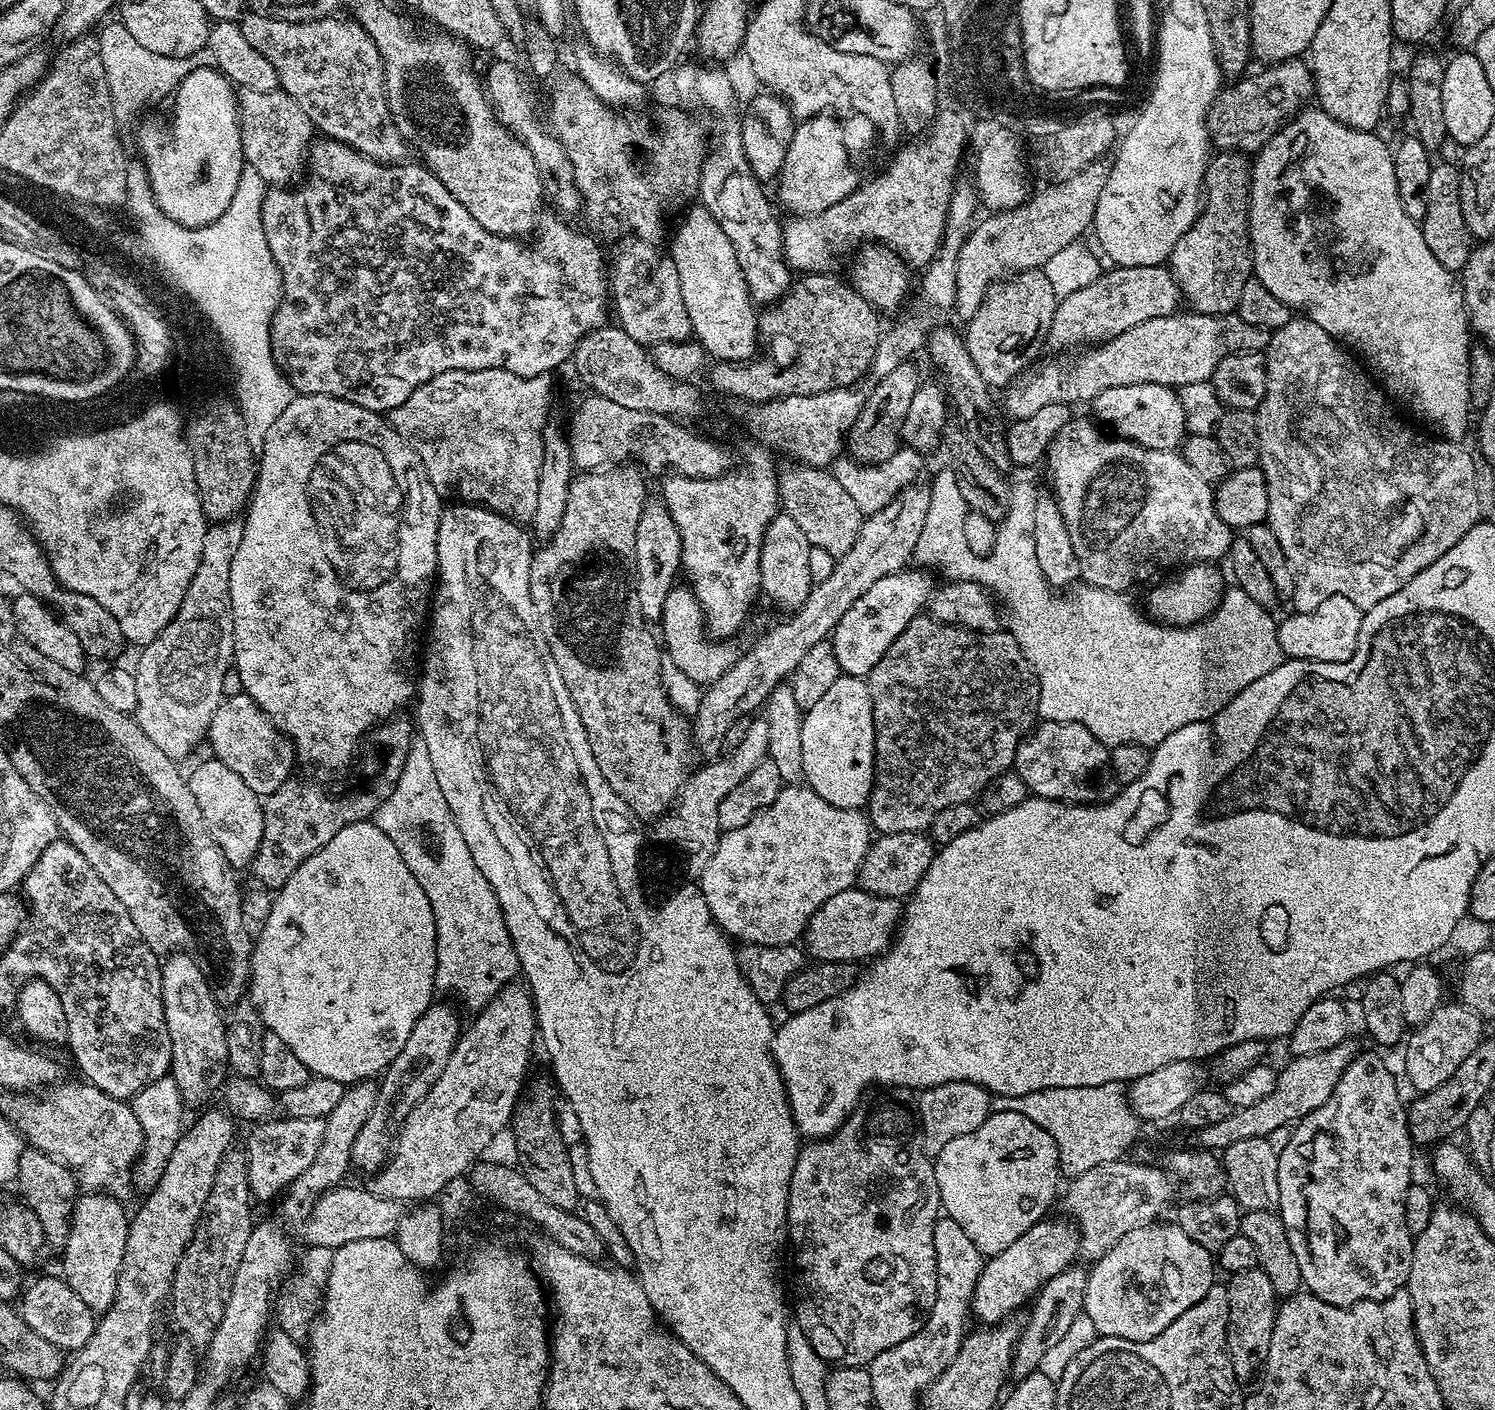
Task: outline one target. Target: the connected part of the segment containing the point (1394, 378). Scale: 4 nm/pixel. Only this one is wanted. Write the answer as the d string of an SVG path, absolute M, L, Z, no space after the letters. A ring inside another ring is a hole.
M1305 106L1260 147L1250 164L1252 189L1248 195L1248 237L1252 243L1252 270L1255 279L1260 280L1262 286L1266 286L1270 294L1274 294L1274 298L1281 300L1290 309L1301 308L1304 311L1301 313L1307 319L1318 322L1318 326L1322 326L1326 334L1330 334L1335 340L1340 341L1341 345L1347 346L1353 353L1363 357L1370 368L1372 363L1371 371L1377 377L1380 375L1384 379L1383 391L1397 405L1404 404L1406 411L1413 412L1420 420L1425 420L1437 437L1460 442L1465 439L1463 436L1467 432L1469 435L1470 432L1470 424L1468 428L1470 325L1468 311L1464 309L1464 289L1458 283L1457 277L1447 272L1442 262L1438 262L1438 258L1430 254L1430 246L1426 246L1423 227L1417 221L1406 218L1406 210L1402 210L1402 202L1398 194L1398 178L1394 178L1393 149L1387 148L1383 138L1375 136L1376 134L1372 130L1347 128L1342 122L1330 118L1330 114L1326 114L1319 106Z

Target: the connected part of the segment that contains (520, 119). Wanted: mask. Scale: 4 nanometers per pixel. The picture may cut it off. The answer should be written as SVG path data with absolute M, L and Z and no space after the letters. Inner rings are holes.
M496 62L487 74L484 74L484 85L497 119L517 139L523 140L541 173L547 177L552 176L554 202L563 211L563 215L571 216L570 214L578 211L580 204L582 205L582 197L573 178L573 166L570 165L564 147L558 143L551 131L545 128L541 117L539 120L517 70L508 62Z

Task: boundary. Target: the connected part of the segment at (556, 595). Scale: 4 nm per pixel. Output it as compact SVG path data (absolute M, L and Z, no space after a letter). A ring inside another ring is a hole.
M612 466L607 470L584 470L573 475L566 498L566 512L562 514L562 522L555 534L547 537L541 543L544 545L541 548L539 545L532 553L528 589L540 633L554 658L554 666L558 666L558 674L562 674L562 682L566 682L566 690L574 702L574 710L578 710L578 718L582 718L586 738L590 742L590 750L594 754L594 762L598 762L598 770L602 770L602 778L606 778L610 790L614 790L614 794L618 794L618 798L622 798L622 802L626 802L626 806L631 810L633 817L639 818L641 821L644 819L648 820L647 822L655 822L676 803L676 798L680 794L680 787L688 779L690 769L693 767L694 745L689 717L676 711L676 708L667 700L667 696L660 685L659 658L662 648L654 632L654 637L652 637L652 632L648 629L651 628L649 621L645 620L642 612L638 610L632 555L634 554L634 538L638 534L638 518L642 518L644 505L650 500L644 479L646 479L645 473L636 466Z

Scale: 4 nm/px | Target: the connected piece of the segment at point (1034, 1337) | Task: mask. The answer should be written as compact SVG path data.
M1073 1266L1054 1274L1050 1282L1046 1282L1040 1287L1027 1309L1028 1321L1022 1324L1020 1328L1020 1337L1016 1339L1016 1349L1012 1351L1012 1371L1011 1375L1031 1377L1032 1373L1037 1371L1042 1362L1042 1354L1066 1334L1066 1326L1074 1322L1084 1311L1084 1295L1089 1273L1082 1270L1079 1266Z

